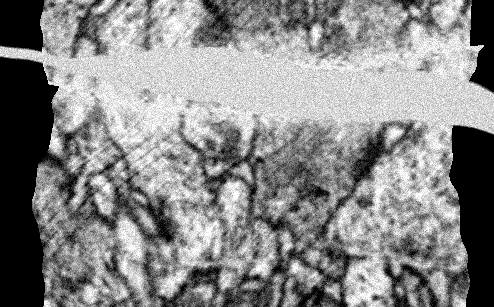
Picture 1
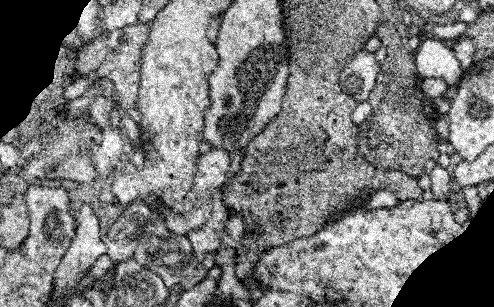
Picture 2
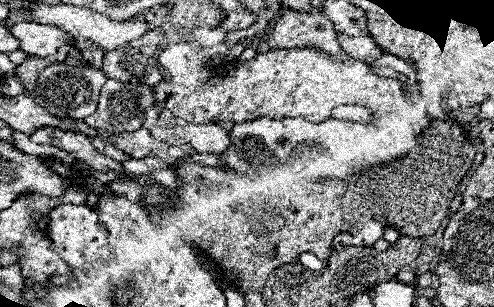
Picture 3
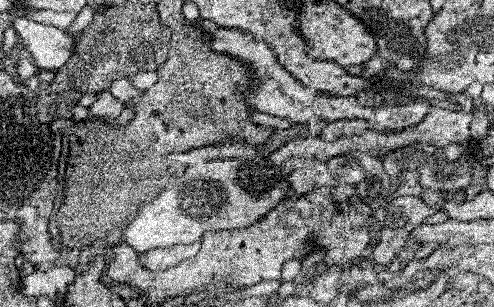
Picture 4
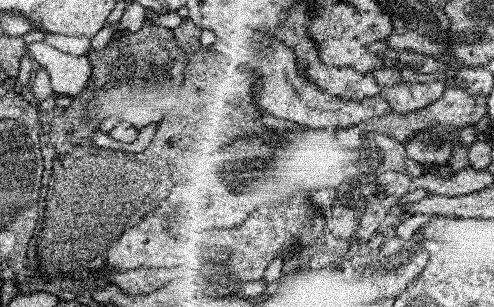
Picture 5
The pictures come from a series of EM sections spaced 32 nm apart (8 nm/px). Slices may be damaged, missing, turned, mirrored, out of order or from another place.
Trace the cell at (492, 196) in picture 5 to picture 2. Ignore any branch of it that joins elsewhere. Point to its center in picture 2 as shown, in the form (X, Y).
(85, 246)

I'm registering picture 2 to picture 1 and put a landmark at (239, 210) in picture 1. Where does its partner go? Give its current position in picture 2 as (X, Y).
(212, 183)

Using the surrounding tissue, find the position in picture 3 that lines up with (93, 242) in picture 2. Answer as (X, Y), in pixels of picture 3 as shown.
(114, 38)

